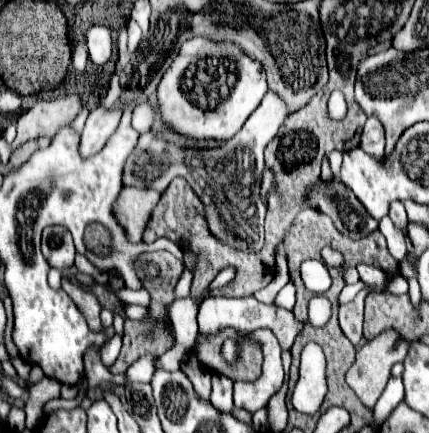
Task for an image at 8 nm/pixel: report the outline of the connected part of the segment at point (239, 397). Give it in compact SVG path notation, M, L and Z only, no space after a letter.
M256 330L249 334L249 338L262 344L262 374L254 382L234 382L234 406L254 414L256 410L268 404L272 394L278 392L284 380L284 370L280 360L280 344L276 342L276 336L270 330Z

